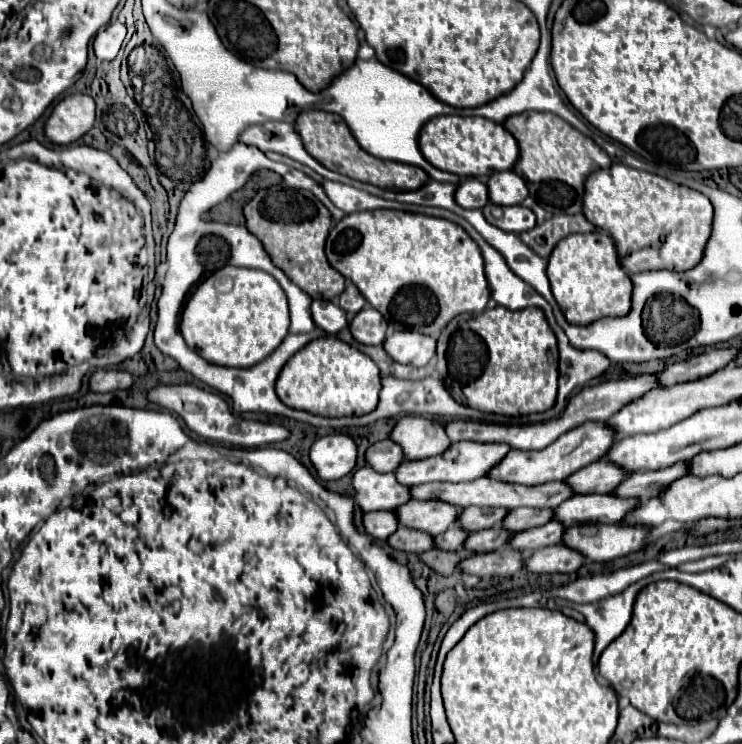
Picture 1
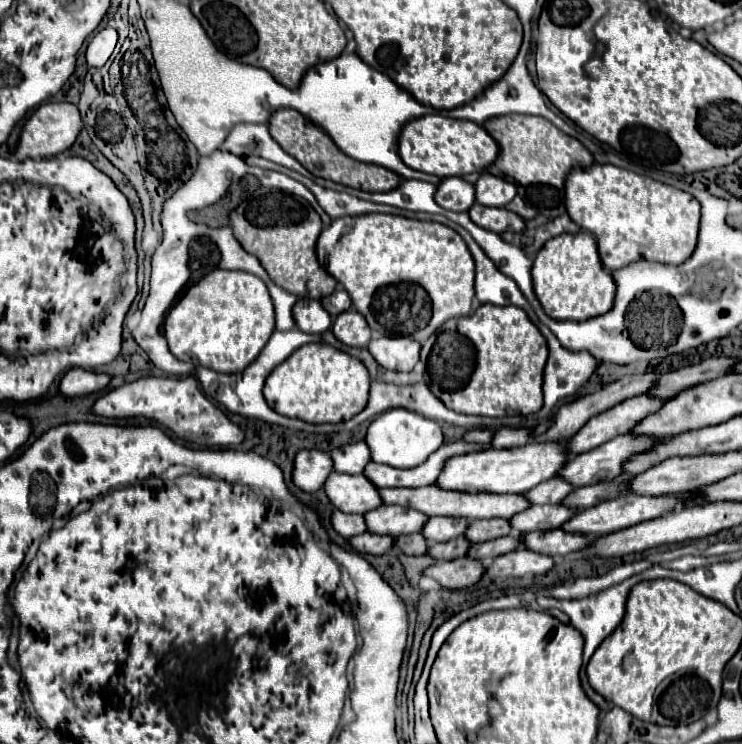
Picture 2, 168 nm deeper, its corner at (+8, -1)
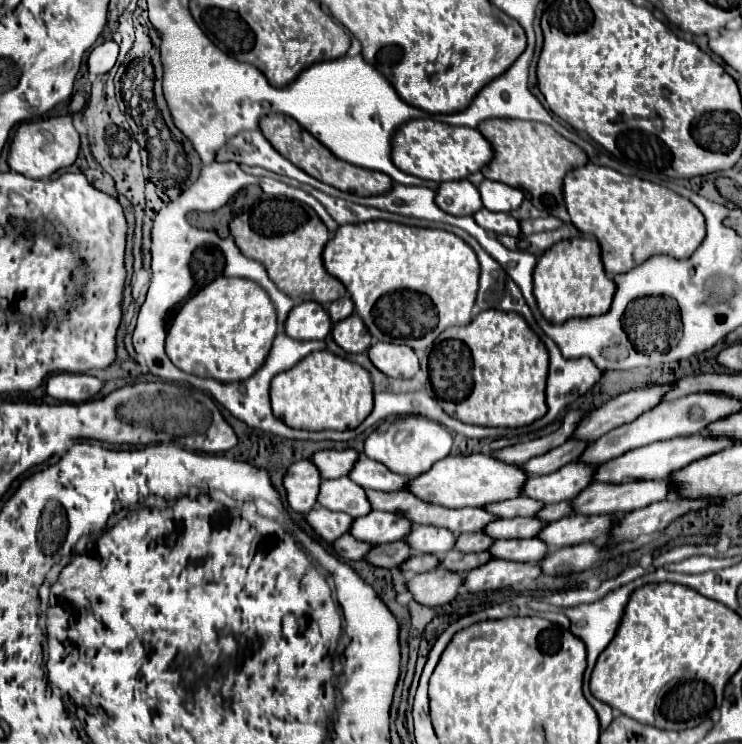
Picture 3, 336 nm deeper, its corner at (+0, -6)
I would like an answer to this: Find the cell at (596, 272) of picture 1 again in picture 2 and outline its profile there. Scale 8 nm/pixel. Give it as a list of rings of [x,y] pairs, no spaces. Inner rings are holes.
[[[578,231],[576,235],[560,235],[548,241],[544,249],[540,249],[534,265],[532,265],[532,281],[534,293],[544,309],[544,313],[552,319],[572,319],[584,321],[590,317],[598,317],[612,309],[616,285],[610,273],[604,271],[596,241],[590,233]]]

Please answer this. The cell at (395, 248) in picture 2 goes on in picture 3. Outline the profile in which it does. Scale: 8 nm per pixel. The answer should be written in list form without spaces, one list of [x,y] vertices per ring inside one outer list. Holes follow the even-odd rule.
[[[386,220],[344,224],[326,244],[322,256],[326,270],[350,292],[356,312],[368,326],[374,342],[392,342],[412,346],[414,350],[424,350],[446,328],[464,326],[472,320],[480,266],[474,250],[452,232],[404,226]]]

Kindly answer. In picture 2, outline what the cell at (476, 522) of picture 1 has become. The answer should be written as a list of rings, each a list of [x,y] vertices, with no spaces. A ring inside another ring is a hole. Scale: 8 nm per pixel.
[[[430,517],[422,529],[424,539],[432,543],[440,543],[440,541],[450,541],[454,537],[464,535],[468,527],[468,521],[462,517]]]

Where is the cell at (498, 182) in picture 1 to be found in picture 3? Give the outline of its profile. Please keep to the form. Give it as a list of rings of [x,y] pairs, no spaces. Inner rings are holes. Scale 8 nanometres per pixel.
[[[484,180],[478,190],[482,194],[484,208],[488,208],[492,212],[510,212],[510,210],[518,208],[524,198],[524,194],[520,190],[516,190],[508,184],[502,184],[502,182],[494,182],[494,180]]]

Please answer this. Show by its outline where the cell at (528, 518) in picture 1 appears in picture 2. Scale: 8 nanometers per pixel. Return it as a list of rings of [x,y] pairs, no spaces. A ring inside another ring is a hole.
[[[480,519],[480,521],[470,521],[464,537],[468,537],[472,543],[480,543],[506,537],[508,533],[510,533],[508,519]]]

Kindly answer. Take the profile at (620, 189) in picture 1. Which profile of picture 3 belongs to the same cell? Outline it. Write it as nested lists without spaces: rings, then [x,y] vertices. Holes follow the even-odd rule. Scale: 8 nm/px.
[[[586,164],[582,168],[576,168],[566,174],[564,178],[564,202],[570,214],[572,224],[586,234],[594,234],[600,248],[602,248],[602,262],[608,274],[624,274],[632,270],[634,266],[642,264],[644,260],[652,256],[672,256],[678,260],[690,258],[696,248],[702,244],[706,236],[706,224],[702,212],[688,200],[682,198],[680,194],[652,184],[648,180],[642,180],[638,176],[624,176],[612,168],[606,166],[596,166],[596,164]]]

